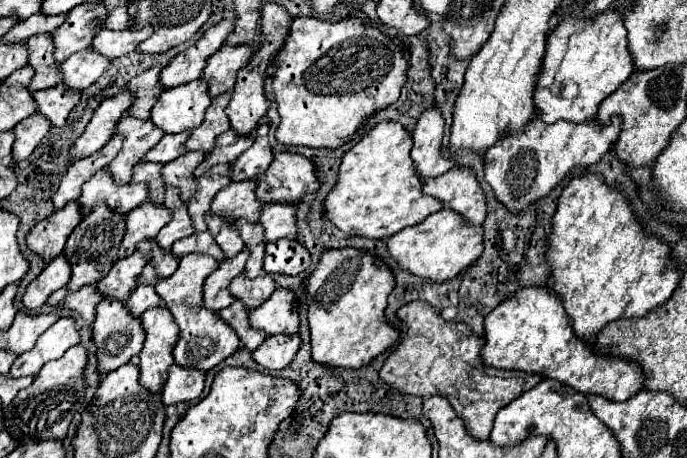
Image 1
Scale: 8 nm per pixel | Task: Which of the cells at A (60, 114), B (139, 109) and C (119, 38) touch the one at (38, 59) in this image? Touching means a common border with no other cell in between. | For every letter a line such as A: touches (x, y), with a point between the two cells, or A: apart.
A: touches (47, 88)
B: apart
C: apart

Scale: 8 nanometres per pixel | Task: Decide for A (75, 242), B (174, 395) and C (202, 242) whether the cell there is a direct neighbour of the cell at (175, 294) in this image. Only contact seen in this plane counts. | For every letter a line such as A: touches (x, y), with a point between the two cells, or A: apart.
A: apart
B: touches (189, 367)
C: touches (201, 253)

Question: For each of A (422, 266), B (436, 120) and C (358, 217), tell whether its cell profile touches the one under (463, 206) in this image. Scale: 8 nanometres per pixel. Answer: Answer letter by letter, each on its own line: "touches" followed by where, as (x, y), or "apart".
A: touches (462, 216)
B: touches (440, 174)
C: touches (431, 196)

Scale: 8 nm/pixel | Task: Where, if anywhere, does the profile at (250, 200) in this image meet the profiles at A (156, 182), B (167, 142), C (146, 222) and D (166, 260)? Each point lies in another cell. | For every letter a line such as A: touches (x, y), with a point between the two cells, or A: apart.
A: apart
B: apart
C: apart
D: apart

